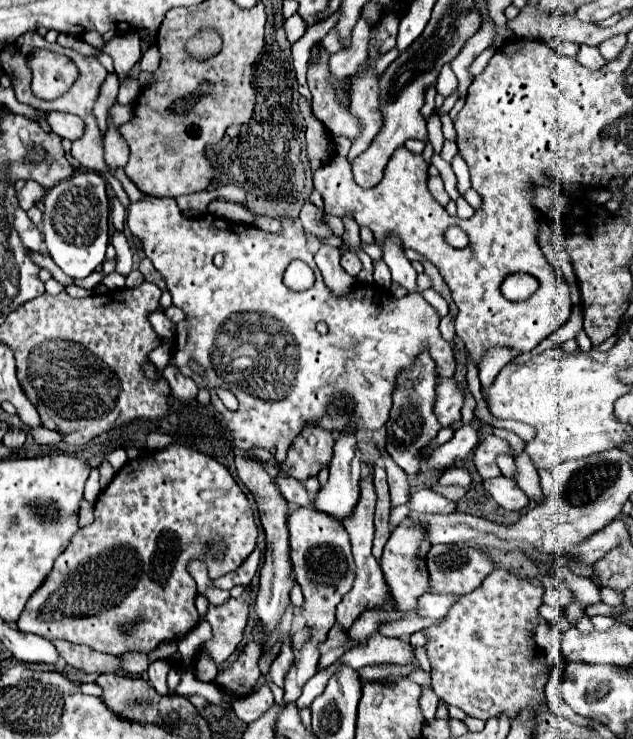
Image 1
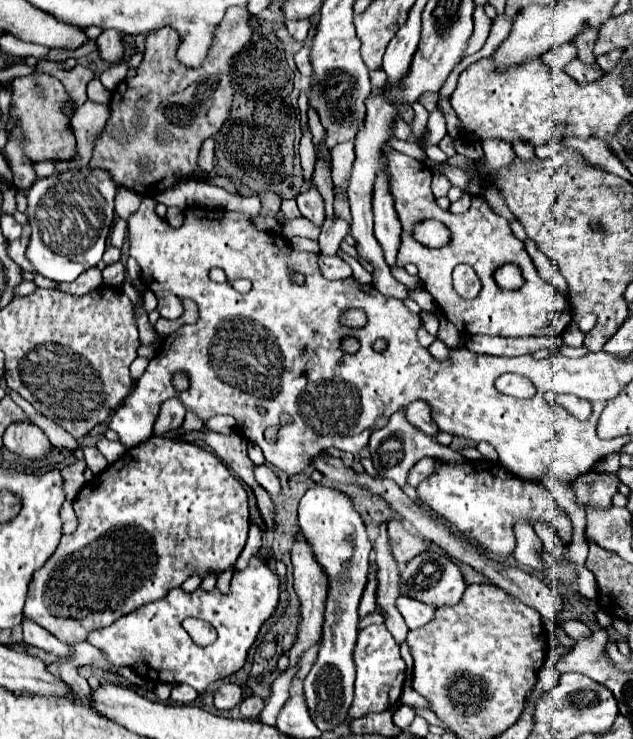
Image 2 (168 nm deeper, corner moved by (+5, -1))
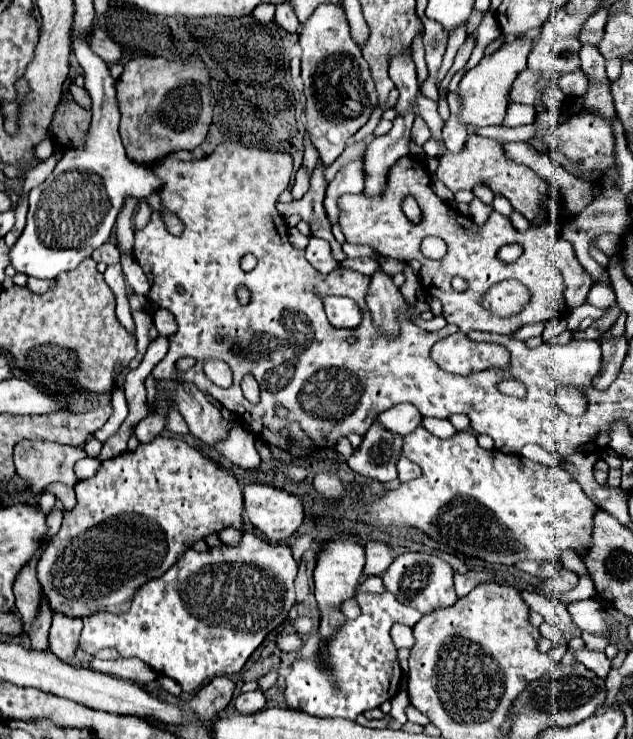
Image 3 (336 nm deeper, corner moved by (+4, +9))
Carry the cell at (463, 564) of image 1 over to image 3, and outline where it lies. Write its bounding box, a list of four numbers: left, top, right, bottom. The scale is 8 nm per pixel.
[382,551,458,615]

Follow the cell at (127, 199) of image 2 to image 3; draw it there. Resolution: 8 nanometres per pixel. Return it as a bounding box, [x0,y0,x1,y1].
[116,197,138,251]

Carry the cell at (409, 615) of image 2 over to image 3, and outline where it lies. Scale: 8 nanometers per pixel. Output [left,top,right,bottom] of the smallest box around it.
[284,591,422,719]

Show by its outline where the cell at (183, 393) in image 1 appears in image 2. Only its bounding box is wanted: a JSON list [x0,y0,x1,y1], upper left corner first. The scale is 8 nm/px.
[153,399,185,437]

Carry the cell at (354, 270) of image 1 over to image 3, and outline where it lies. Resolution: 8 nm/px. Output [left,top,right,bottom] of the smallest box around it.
[306,237,340,275]

